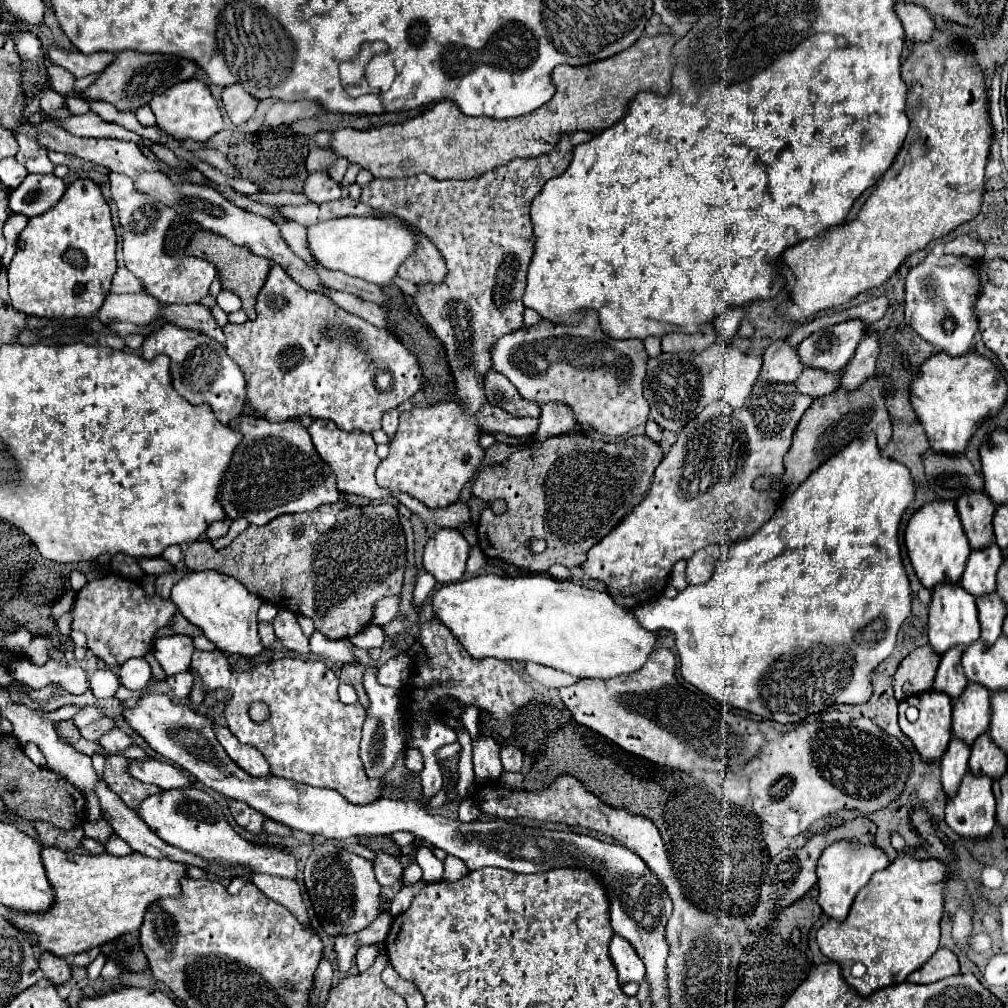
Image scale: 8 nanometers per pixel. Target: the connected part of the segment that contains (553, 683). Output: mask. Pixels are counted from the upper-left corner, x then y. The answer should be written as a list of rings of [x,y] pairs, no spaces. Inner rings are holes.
[[[527,664],[525,672],[539,684],[543,684],[545,688],[563,688],[573,684],[575,680],[581,680],[581,676],[573,676],[573,674],[565,674],[561,670],[549,668],[549,666],[539,666],[539,664]]]

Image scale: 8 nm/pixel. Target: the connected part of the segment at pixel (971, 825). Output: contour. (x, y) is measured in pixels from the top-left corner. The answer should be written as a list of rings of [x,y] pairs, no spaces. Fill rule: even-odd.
[[[967,770],[959,790],[953,798],[947,798],[947,806],[945,806],[945,822],[961,836],[973,836],[973,838],[985,838],[991,834],[993,826],[995,826],[995,796],[991,792],[991,782],[987,780],[987,776],[971,776],[971,772]]]

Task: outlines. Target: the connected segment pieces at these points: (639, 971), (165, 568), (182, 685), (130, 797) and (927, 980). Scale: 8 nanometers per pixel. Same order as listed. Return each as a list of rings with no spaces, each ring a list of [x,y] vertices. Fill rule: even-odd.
[[[621,936],[611,938],[611,946],[609,946],[609,956],[619,972],[619,984],[625,982],[641,982],[645,976],[645,964],[643,960],[637,956],[635,948],[623,940]]]
[[[143,558],[143,560],[139,560],[139,564],[145,570],[145,574],[153,574],[153,576],[173,572],[173,566],[169,562],[165,562],[163,558]]]
[[[187,670],[167,677],[166,682],[171,687],[174,697],[177,699],[183,699],[191,693],[194,685],[194,675],[192,675],[190,670]]]
[[[113,756],[107,758],[105,762],[105,784],[117,792],[119,798],[133,810],[137,808],[147,796],[161,792],[161,788],[155,788],[153,784],[143,784],[131,774],[127,774],[127,760],[123,756]]]
[[[939,948],[919,970],[911,972],[911,976],[907,976],[907,980],[913,984],[931,984],[941,978],[953,976],[957,972],[959,972],[957,956],[947,948]]]

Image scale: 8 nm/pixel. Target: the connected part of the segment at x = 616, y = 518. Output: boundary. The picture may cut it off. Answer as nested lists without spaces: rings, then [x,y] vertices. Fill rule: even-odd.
[[[561,434],[547,438],[535,452],[523,448],[513,452],[505,462],[481,466],[471,486],[473,496],[487,504],[477,528],[481,550],[487,556],[513,562],[515,566],[531,572],[547,572],[547,568],[553,564],[563,564],[567,568],[581,566],[589,548],[603,540],[647,496],[653,482],[653,472],[661,462],[659,450],[659,444],[655,444],[649,436],[631,436],[621,442],[603,442],[585,434]],[[497,498],[507,504],[507,510],[499,516],[491,510],[491,502]],[[533,536],[547,542],[543,554],[529,552],[527,540]]]

